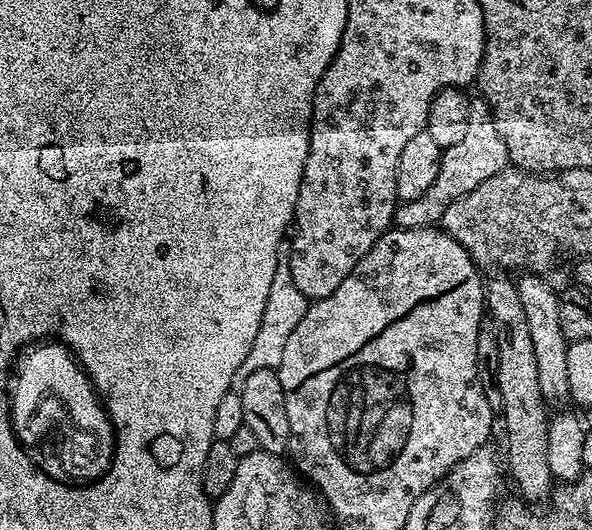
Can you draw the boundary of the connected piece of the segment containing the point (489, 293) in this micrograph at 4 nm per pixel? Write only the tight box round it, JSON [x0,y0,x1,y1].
[485,274,555,502]

